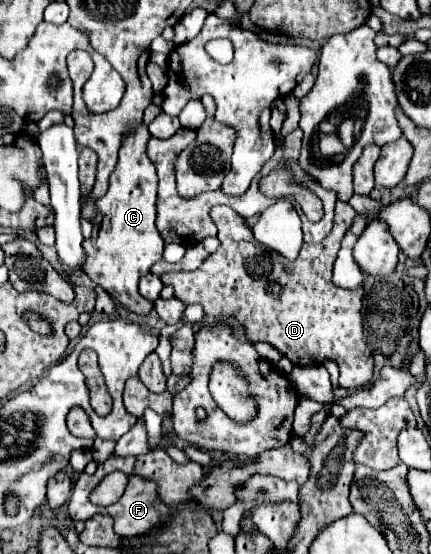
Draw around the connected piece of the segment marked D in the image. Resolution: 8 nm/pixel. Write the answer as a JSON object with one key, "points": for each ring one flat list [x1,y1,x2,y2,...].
{"points":[[336,203,336,217,334,227,328,233,328,237,318,245,302,245,300,255,296,261,286,261,280,253,264,249,256,237,252,235,252,229,246,225,242,217,230,207,214,207,210,211,212,221,218,227,220,235,220,247,216,253,208,255,204,263,196,271,180,271,180,273,166,273,162,275,164,285,174,287,174,297,180,299,184,305,200,303,204,307,204,313,208,317,214,317,216,321,224,319,236,319,246,333,248,341,266,341,272,347,276,347,284,357,288,357,294,365,316,365,324,359,332,359,340,367,340,387,362,387,372,379,372,349,364,343,364,329,362,329,362,287,354,291,340,289,332,283,332,263,336,259,336,253,340,249,340,241,344,233,352,227,356,219,356,211,350,207,350,203]]}

